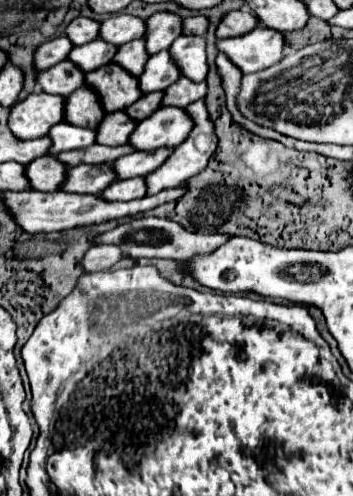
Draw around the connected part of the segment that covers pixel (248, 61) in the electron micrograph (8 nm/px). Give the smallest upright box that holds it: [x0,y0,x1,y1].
[217,25,287,73]

